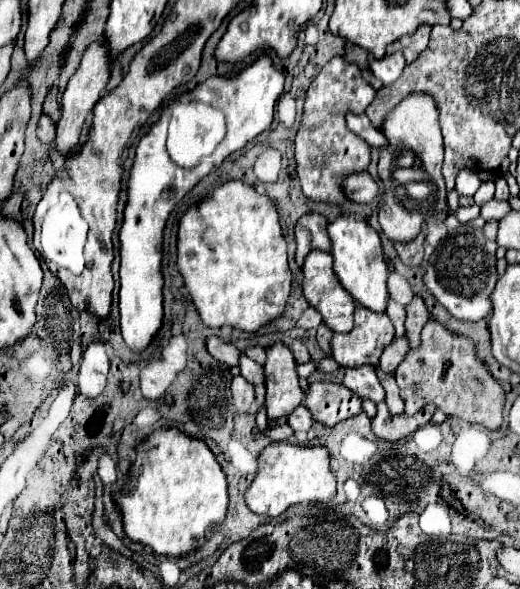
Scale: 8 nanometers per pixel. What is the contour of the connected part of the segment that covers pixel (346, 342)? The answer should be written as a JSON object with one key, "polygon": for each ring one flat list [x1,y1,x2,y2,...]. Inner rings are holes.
{"polygon":[[357,305,355,327,349,333,333,333,331,357,341,367,377,365,393,337,395,333,387,313,371,313,363,305]]}

